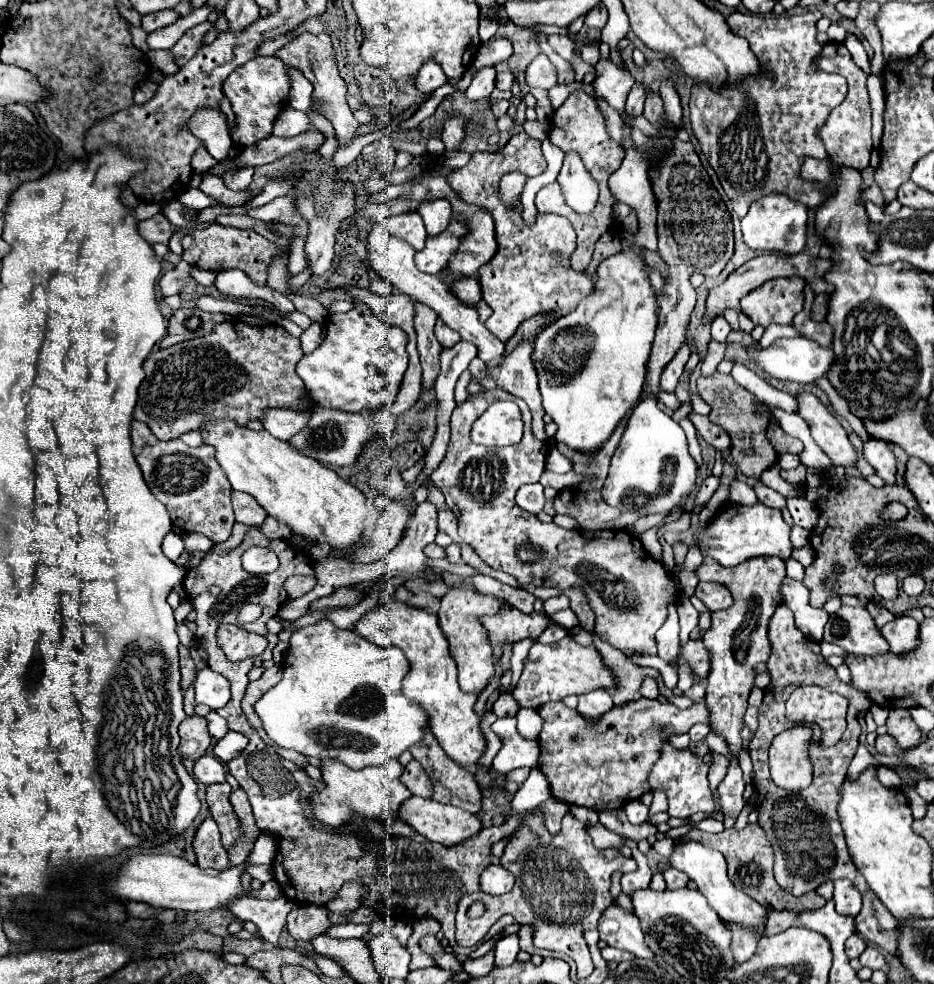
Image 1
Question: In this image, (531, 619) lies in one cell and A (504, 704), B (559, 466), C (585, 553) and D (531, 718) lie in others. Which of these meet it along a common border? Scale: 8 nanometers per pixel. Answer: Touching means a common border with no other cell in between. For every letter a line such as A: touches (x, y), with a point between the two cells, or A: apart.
A: apart
B: apart
C: apart
D: apart

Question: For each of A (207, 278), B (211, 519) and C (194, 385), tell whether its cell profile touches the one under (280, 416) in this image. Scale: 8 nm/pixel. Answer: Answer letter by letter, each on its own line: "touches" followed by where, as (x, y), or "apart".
A: apart
B: apart
C: touches (285, 408)

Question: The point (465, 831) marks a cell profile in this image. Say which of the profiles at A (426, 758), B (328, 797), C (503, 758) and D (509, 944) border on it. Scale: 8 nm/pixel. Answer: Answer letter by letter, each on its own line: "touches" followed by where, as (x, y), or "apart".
A: touches (454, 805)
B: touches (399, 807)
C: apart
D: apart

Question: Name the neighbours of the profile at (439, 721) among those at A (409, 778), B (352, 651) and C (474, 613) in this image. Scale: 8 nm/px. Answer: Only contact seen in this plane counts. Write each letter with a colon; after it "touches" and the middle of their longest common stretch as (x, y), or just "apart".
A: apart
B: touches (401, 687)
C: touches (452, 658)

